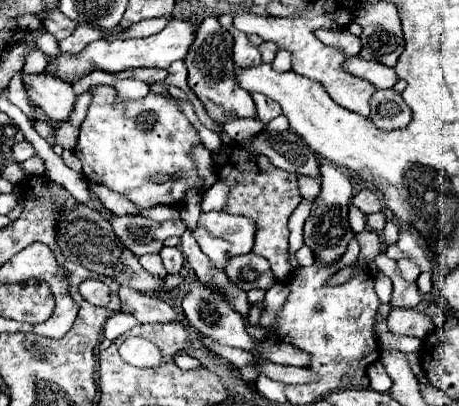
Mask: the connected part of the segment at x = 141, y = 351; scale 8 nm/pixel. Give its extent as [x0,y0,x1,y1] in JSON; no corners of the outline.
[119,337,161,368]

